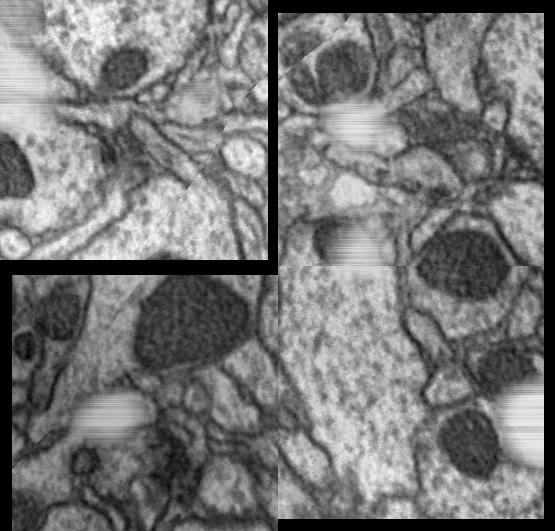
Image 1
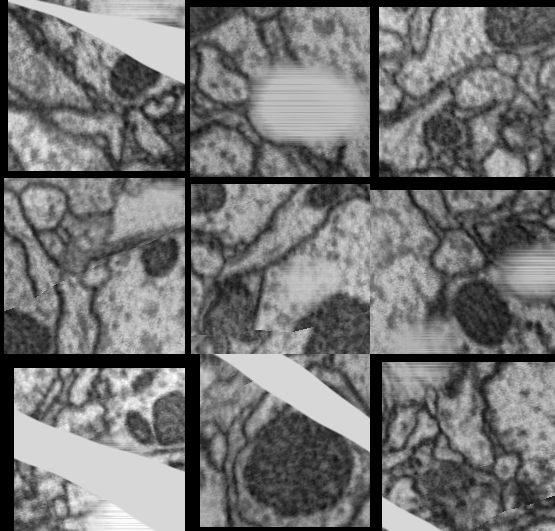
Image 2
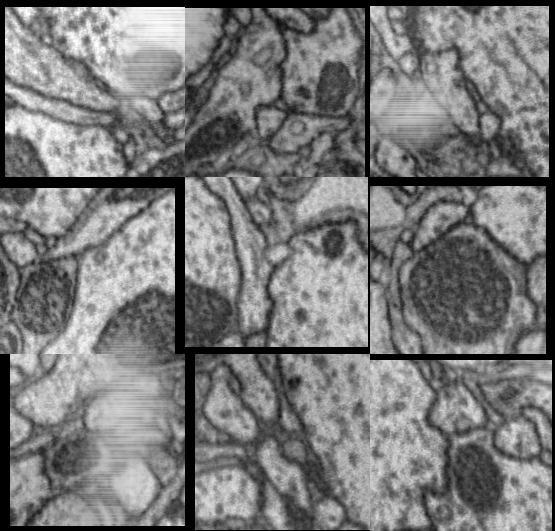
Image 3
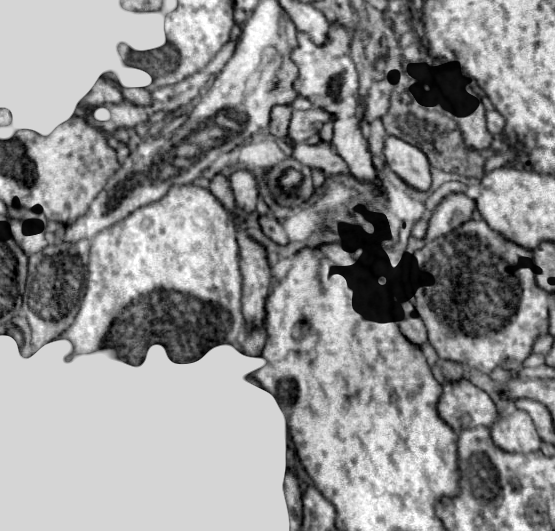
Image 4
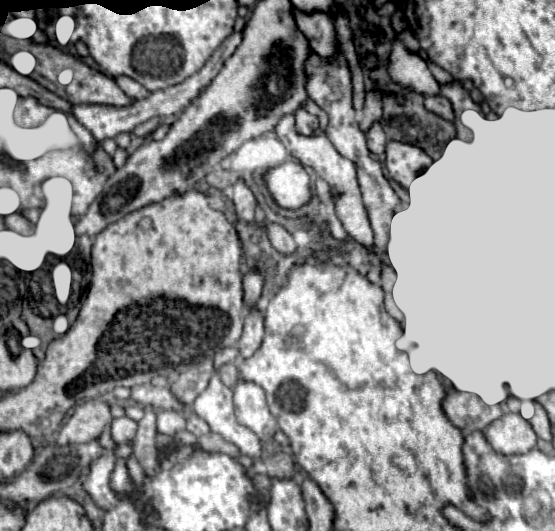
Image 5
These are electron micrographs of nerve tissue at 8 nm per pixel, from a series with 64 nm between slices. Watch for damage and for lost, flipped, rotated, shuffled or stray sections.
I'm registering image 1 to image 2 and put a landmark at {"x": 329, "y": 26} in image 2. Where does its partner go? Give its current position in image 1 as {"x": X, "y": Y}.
{"x": 314, "y": 344}

